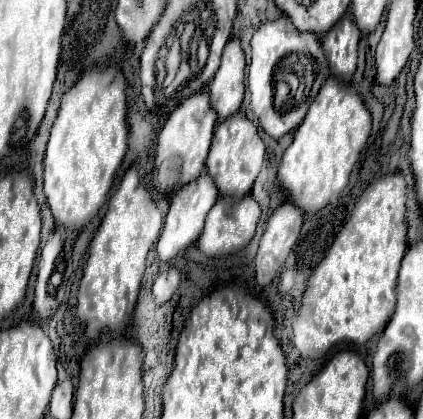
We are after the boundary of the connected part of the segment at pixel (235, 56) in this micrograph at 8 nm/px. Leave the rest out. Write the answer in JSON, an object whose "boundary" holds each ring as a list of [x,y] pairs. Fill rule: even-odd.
{"boundary":[[[232,38],[222,52],[222,64],[210,84],[210,100],[222,122],[230,114],[238,112],[244,98],[244,52],[240,38]]]}

